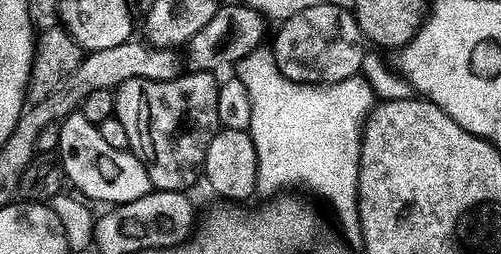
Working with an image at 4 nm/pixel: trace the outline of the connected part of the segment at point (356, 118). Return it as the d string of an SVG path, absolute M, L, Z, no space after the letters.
M260 46L253 52L244 56L243 59L237 61L235 65L235 78L239 82L243 82L243 86L247 86L247 98L251 98L251 122L248 126L249 137L255 142L255 154L257 155L257 192L273 192L269 194L277 194L282 191L284 184L293 184L296 180L302 180L307 187L313 192L318 192L321 196L326 196L333 203L333 208L337 211L337 216L341 219L341 224L345 228L356 229L357 222L357 171L359 170L359 154L361 153L361 130L365 123L365 117L369 115L369 111L375 107L375 97L371 86L365 81L364 76L358 74L340 80L334 84L296 84L293 80L288 80L284 74L277 68L277 61L273 59L270 49Z

